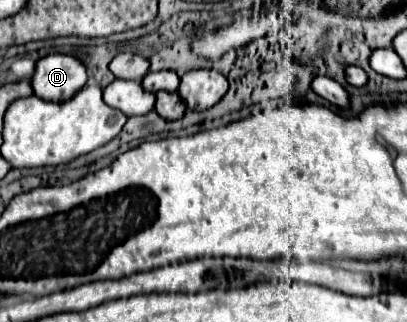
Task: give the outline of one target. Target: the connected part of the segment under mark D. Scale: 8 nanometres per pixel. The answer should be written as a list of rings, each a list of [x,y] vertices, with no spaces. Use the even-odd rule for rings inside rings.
[[[49,54],[37,60],[35,74],[31,78],[33,94],[51,100],[65,102],[77,94],[87,82],[87,70],[75,56]]]

